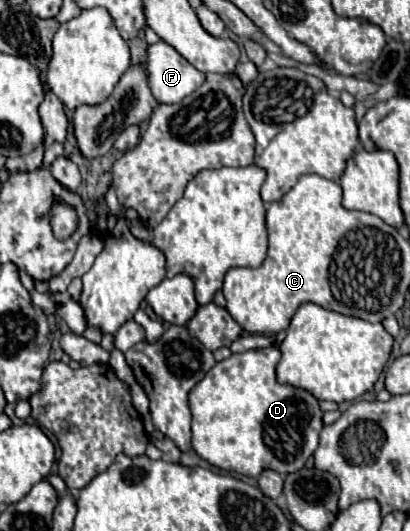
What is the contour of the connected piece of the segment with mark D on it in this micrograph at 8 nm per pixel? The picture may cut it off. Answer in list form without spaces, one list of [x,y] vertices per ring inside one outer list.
[[[276,346],[232,354],[230,358],[218,362],[192,388],[192,448],[202,460],[210,462],[216,468],[244,476],[258,476],[266,468],[276,470],[278,474],[292,474],[306,464],[306,460],[318,446],[318,434],[322,430],[322,410],[318,408],[318,400],[306,390],[276,382],[274,368],[278,360],[280,350]]]

